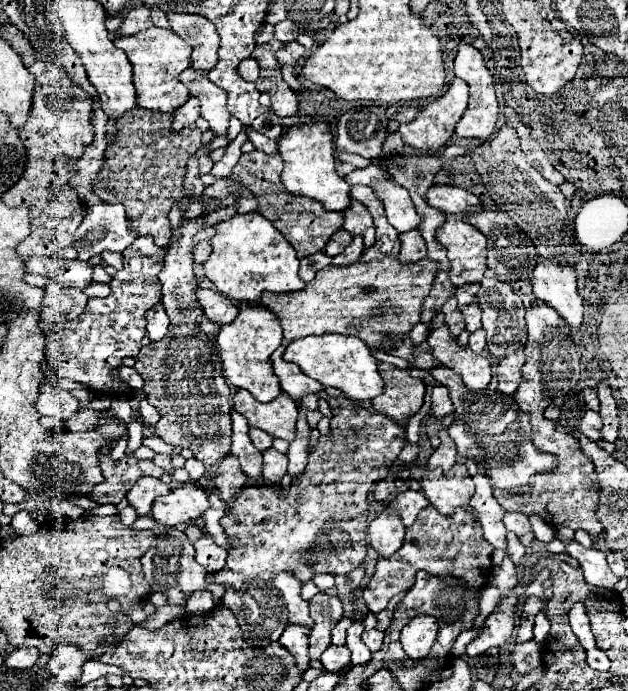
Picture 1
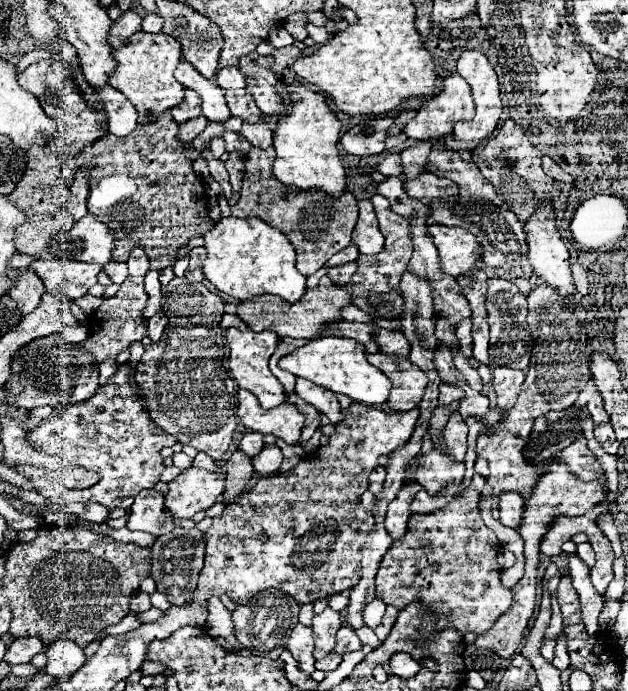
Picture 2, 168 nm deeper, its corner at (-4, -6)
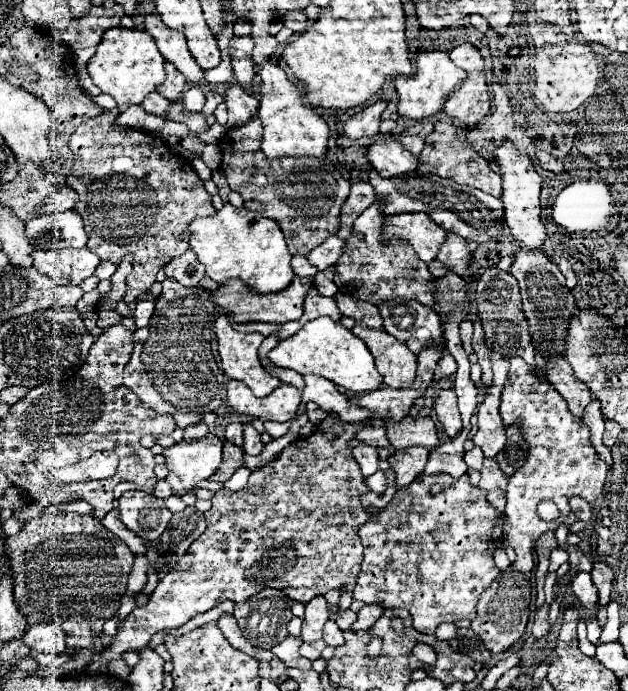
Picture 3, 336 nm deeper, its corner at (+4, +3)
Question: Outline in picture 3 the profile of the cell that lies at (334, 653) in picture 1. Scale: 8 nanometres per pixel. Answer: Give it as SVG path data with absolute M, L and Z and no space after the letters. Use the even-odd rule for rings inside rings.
M313 641L313 643L303 643L299 651L301 651L303 657L307 657L307 659L313 661L313 659L319 659L319 657L321 657L321 651L323 651L325 647L327 647L327 645L325 645L323 641Z

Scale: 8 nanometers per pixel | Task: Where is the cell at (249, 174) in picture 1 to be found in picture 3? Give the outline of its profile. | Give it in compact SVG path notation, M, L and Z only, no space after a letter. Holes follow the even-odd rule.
M257 115L241 127L229 127L221 137L221 171L229 187L245 197L245 207L279 223L291 255L309 255L313 247L335 235L339 211L347 199L351 183L337 171L327 157L295 157L295 171L285 171L279 159L267 159L259 147L263 137Z

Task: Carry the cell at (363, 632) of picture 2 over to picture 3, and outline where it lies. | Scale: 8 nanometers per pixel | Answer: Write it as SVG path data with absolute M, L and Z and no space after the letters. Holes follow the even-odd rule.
M345 609L345 611L337 611L337 625L343 629L343 631L349 631L351 629L351 625L355 623L355 619L357 619L357 615L351 611L351 609Z

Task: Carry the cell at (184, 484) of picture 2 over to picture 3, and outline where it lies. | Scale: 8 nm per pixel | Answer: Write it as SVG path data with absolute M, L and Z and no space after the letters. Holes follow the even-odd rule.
M207 433L201 439L183 439L163 451L165 465L169 467L169 477L165 479L175 495L183 495L197 487L199 481L209 479L221 463L223 441Z

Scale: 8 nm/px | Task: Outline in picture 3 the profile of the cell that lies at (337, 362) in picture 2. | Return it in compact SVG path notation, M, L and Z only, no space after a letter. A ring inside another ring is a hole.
M319 317L303 325L295 335L283 339L277 347L269 351L269 359L283 369L293 369L301 375L313 373L325 379L331 379L335 385L345 387L353 393L365 393L379 389L383 385L383 377L379 375L373 355L369 353L367 345L351 333L345 325L331 321L329 317Z

